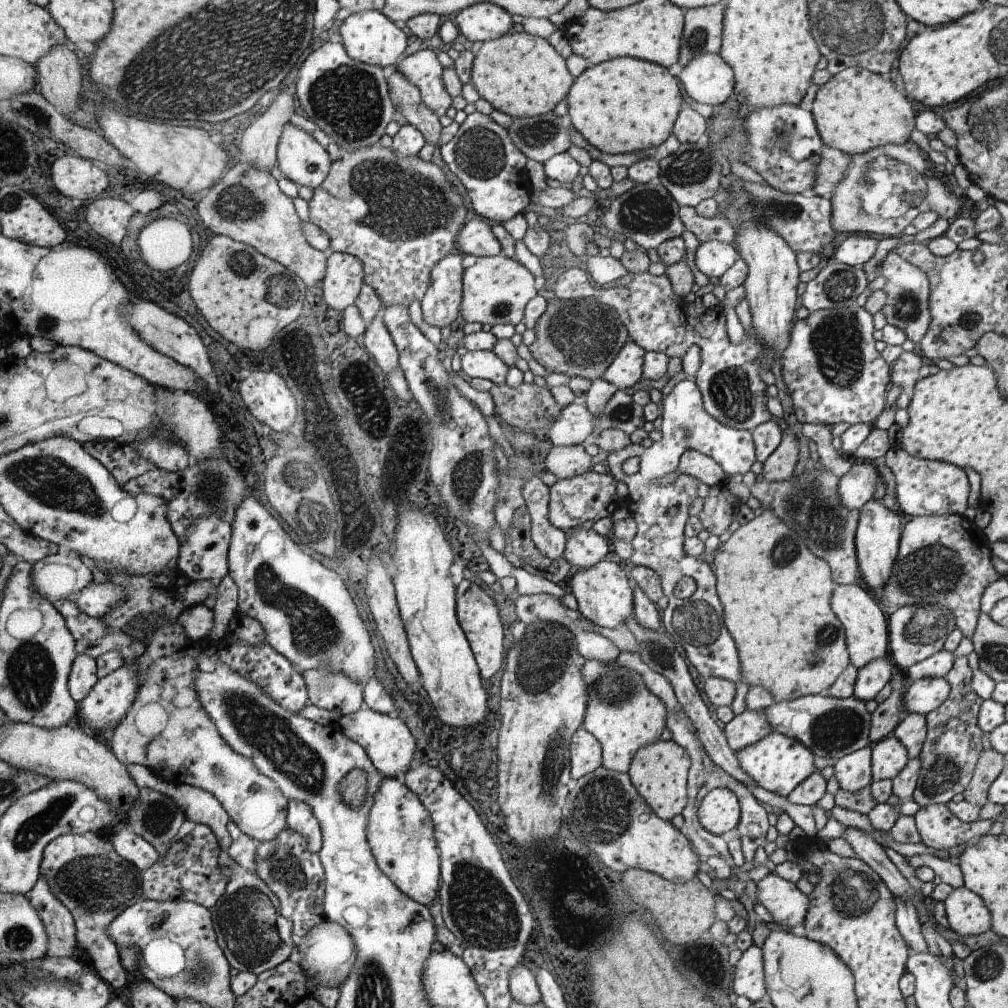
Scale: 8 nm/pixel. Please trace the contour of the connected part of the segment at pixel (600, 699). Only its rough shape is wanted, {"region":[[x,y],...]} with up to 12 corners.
{"region":[[585,659],[581,727],[627,773],[660,740],[667,706],[638,671]]}

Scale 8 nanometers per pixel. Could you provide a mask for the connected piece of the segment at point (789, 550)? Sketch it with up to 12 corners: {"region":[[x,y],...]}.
{"region":[[765,510],[713,573],[743,681],[776,703],[851,663],[836,584]]}

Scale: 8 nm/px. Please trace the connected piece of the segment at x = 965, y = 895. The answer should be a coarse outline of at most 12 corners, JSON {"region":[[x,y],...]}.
{"region":[[966,887],[943,901],[950,930],[974,936],[992,929],[990,910]]}

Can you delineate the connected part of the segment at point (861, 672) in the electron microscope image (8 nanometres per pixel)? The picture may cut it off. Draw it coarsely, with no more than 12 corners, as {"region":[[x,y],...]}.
{"region":[[882,657],[857,669],[853,696],[874,699],[891,679]]}

